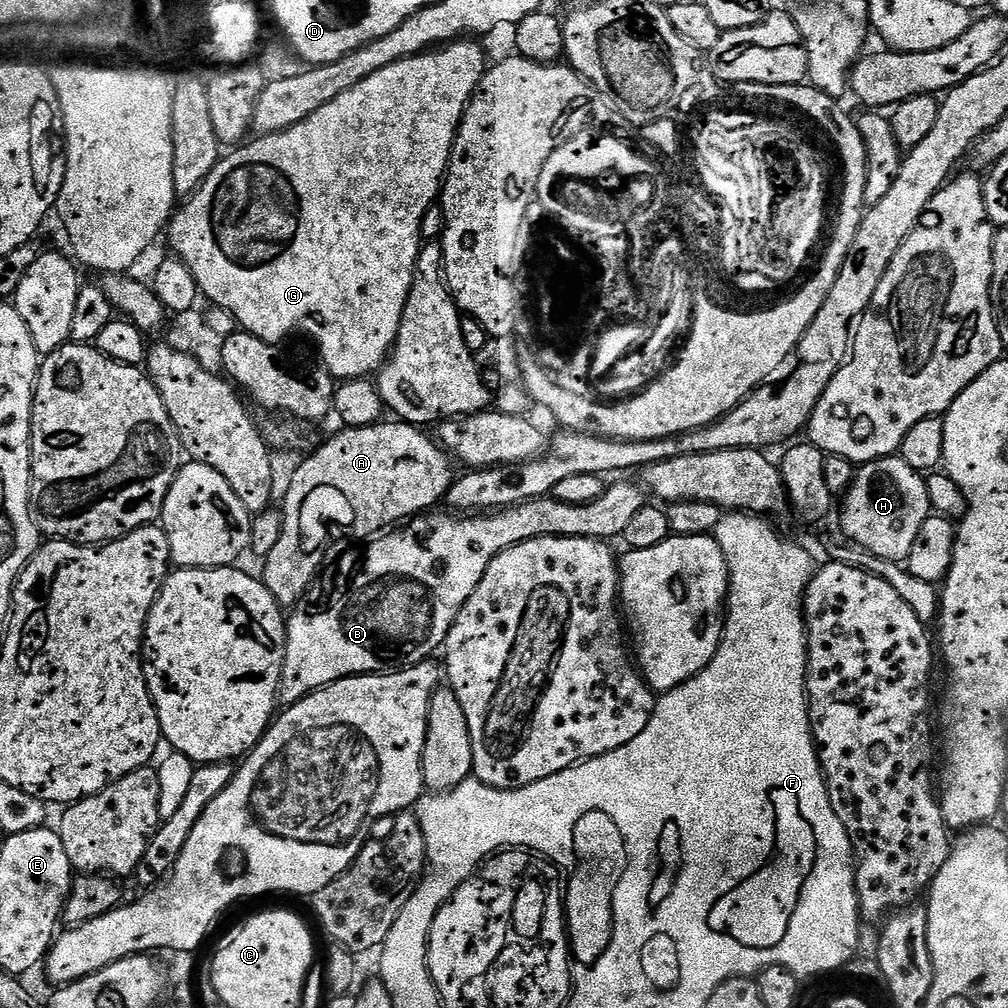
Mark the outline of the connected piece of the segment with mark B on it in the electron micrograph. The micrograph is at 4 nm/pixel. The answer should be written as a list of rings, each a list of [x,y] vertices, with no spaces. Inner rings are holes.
[[[609,483],[601,496],[585,504],[541,498],[487,514],[421,514],[403,526],[393,527],[369,539],[363,546],[329,547],[316,579],[304,591],[304,597],[291,609],[292,616],[290,612],[286,620],[288,641],[284,647],[279,703],[284,706],[297,704],[311,692],[351,676],[399,672],[402,668],[425,663],[443,649],[450,626],[454,626],[454,618],[458,618],[462,606],[470,594],[474,594],[478,582],[482,582],[490,562],[502,554],[502,550],[539,536],[615,541],[615,536],[616,539],[623,537],[634,514],[638,514],[646,503],[645,489],[636,484]]]

